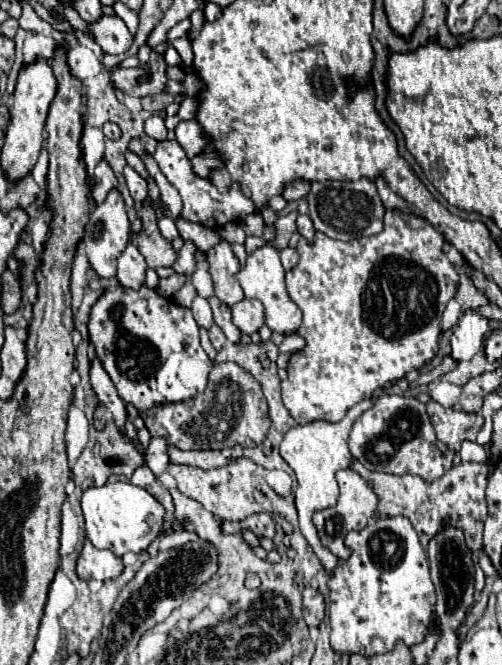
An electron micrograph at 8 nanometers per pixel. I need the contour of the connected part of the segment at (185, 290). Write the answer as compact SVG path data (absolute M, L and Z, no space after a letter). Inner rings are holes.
M186 282L176 294L174 294L174 302L178 304L178 306L184 306L184 308L190 308L190 304L192 304L192 300L194 300L194 296L196 296L196 292L194 292L194 286L190 284L190 282Z

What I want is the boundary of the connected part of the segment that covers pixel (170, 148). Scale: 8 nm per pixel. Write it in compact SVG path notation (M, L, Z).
M166 140L160 142L156 152L154 152L154 160L160 168L160 172L168 178L168 182L180 192L182 202L184 202L184 210L182 210L182 218L190 220L190 222L198 222L202 226L208 228L222 228L226 222L242 222L248 214L254 212L254 204L250 198L246 198L242 194L242 190L238 188L238 184L232 184L232 188L228 192L218 192L218 188L214 188L214 184L210 184L204 178L198 178L192 170L190 160L186 158L182 146L176 140Z

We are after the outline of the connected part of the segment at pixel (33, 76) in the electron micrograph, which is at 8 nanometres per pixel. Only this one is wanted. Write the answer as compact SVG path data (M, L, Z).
M34 60L32 64L22 66L16 82L16 90L12 94L14 104L10 108L12 122L6 130L4 146L2 146L2 168L10 180L22 180L34 168L38 154L44 142L44 122L48 116L48 108L56 96L56 78L52 74L48 60Z

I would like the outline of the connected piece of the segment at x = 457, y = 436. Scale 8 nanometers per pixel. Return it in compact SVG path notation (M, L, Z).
M430 400L426 408L428 408L428 416L436 430L438 440L442 440L444 444L450 444L450 448L456 450L453 466L457 466L461 462L458 454L460 444L464 440L472 440L472 442L476 440L476 434L480 432L484 418L480 414L472 414L472 412L464 412L456 408L444 408L434 400Z

